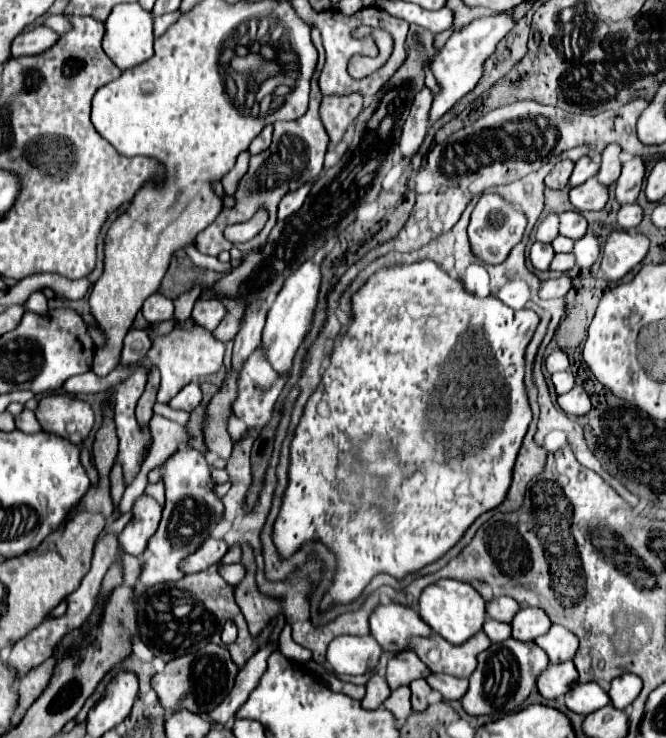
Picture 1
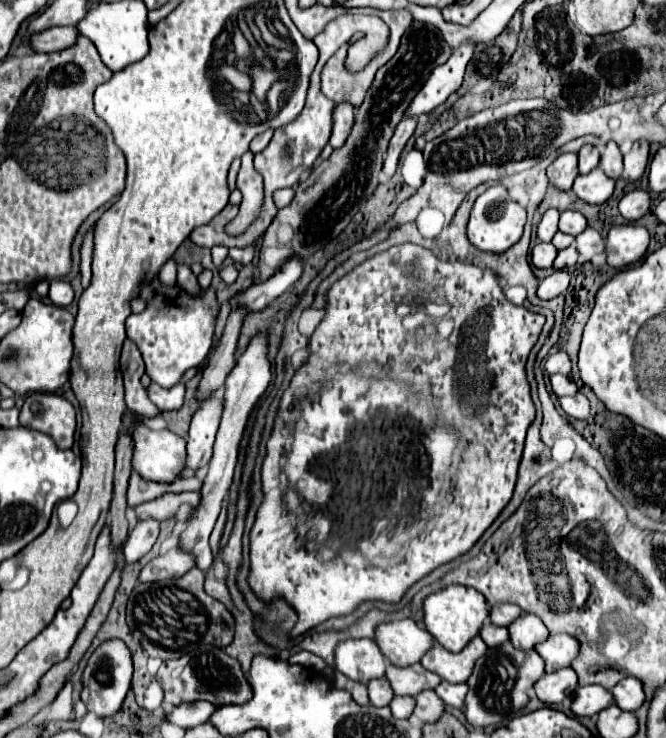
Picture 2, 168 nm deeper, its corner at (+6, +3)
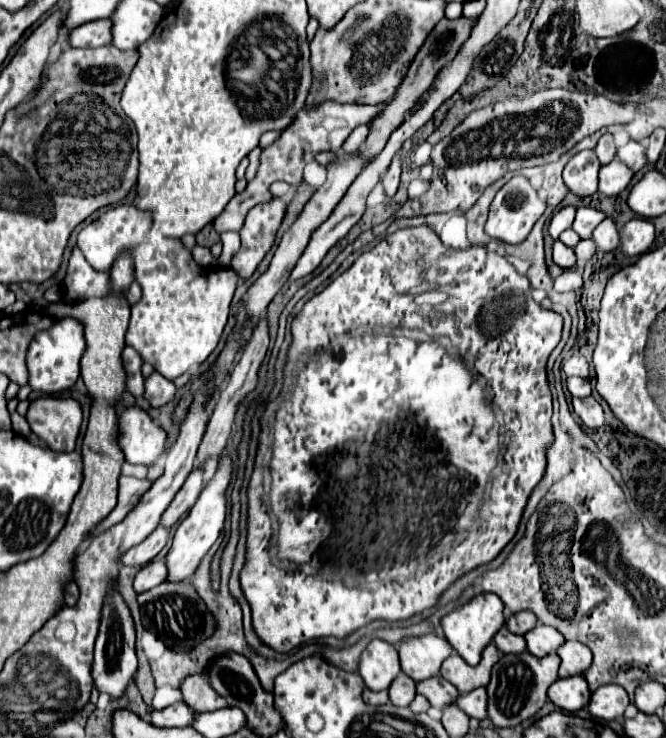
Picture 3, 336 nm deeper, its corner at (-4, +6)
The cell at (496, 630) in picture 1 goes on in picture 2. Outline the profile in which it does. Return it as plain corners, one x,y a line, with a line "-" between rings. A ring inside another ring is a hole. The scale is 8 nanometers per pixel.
490,620
484,622
482,630
480,630
480,638
486,642
486,646
496,646
496,644
504,644
508,640
508,628
500,628
496,624
492,624

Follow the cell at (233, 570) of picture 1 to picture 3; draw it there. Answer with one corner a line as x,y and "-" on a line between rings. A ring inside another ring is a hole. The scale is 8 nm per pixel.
222,457
220,465
216,469
214,479
202,491
202,495
198,497
196,505
190,509
188,517
178,525
174,541
172,541
172,547
170,547
168,555
166,555
166,569
168,569
166,581
168,583
180,583
180,581
190,579
194,575
198,563
206,555
206,551
214,545
214,541
222,533
224,519
226,519
226,497
224,497
224,491
230,485
230,475
232,475
232,459
230,457

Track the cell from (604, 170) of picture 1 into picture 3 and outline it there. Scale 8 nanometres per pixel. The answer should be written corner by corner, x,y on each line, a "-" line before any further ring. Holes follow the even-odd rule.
630,141
626,143
624,147
618,149
618,155
616,155
622,163
626,163
632,171
640,171
648,161
646,161
646,147
636,143
636,141

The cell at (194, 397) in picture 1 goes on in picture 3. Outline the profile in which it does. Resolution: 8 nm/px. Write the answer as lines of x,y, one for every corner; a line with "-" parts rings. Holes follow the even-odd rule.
152,373
150,377
144,379
144,399
150,403
150,407
162,407
170,399
174,399
176,387
172,381
164,379
160,373

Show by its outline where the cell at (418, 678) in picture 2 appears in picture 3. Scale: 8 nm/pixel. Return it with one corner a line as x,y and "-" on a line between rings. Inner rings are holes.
430,677
430,679
426,679
426,681
420,681
418,685
416,685
416,689
418,689
418,693
420,695
424,695
428,701
430,701
430,705
432,707
436,707
436,709
444,709
444,707
448,707
448,705
454,705
456,703
456,699
458,699
458,689
454,687
454,685
450,685
444,677

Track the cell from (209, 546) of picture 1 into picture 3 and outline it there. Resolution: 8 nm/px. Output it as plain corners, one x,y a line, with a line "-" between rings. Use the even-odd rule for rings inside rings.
156,559
156,561
144,565
144,567
138,571
138,575
136,575
136,579
134,579
134,591
136,591
136,593
144,593
144,591
160,585
160,583
164,581
164,577
166,577
164,561
158,561
158,559

